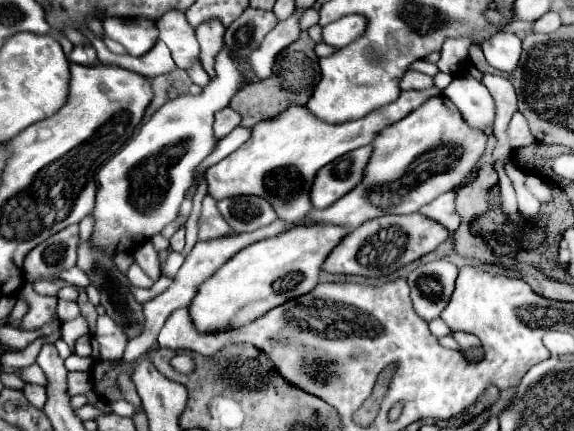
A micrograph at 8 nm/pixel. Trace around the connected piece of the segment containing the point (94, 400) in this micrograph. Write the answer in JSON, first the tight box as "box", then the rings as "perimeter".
{"box":[68,371,112,415],"perimeter":[[[74,371],[74,373],[68,373],[68,395],[74,397],[74,395],[84,395],[88,399],[88,405],[96,407],[100,413],[106,413],[110,415],[112,413],[112,407],[108,407],[106,401],[102,401],[94,389],[92,389],[92,383],[86,381],[88,373],[82,373],[82,371]]]}

